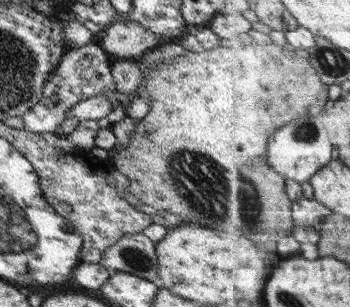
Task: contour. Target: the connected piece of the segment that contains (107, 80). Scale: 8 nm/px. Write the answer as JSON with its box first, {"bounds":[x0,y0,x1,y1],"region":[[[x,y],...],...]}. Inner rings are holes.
{"bounds":[20,43,115,133],"region":[[[89,43],[68,49],[42,86],[40,101],[20,116],[23,120],[23,129],[34,133],[53,133],[60,127],[67,110],[74,104],[94,96],[110,95],[115,91],[110,63],[111,60],[98,44]]]}

